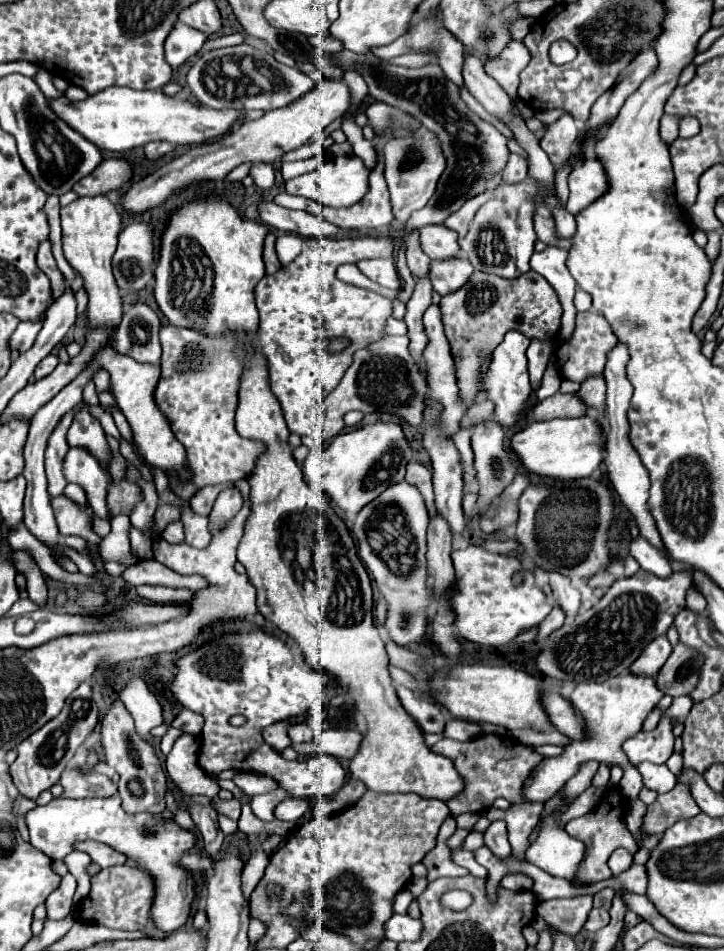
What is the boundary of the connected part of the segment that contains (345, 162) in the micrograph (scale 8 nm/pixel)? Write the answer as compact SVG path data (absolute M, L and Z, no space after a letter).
M357 155L335 157L331 161L321 163L315 171L287 181L287 193L309 197L329 207L349 207L361 201L367 191L369 191L369 169L363 165L363 161Z

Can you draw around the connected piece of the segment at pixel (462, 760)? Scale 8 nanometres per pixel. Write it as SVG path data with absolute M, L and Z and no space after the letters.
M481 735L465 743L443 739L435 743L431 751L449 757L455 763L459 775L463 777L463 791L453 799L445 801L453 817L461 813L483 813L491 807L491 803L497 797L505 797L509 803L521 803L521 785L525 777L529 777L529 773L533 771L533 765L537 765L537 761L543 759L531 747L513 743L511 737L499 735Z

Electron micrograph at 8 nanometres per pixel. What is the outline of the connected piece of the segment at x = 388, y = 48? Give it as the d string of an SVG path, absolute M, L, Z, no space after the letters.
M437 17L419 21L407 35L399 37L397 41L389 45L371 47L371 53L379 59L391 59L391 57L411 53L411 51L425 51L427 47L435 51L439 65L447 73L447 77L459 87L465 87L463 77L461 77L463 45L441 25Z

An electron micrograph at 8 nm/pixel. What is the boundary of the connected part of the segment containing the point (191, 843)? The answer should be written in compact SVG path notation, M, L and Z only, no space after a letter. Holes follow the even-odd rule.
M117 795L107 799L65 799L65 797L53 799L47 805L37 805L35 809L27 811L25 823L31 835L31 845L53 859L65 857L67 837L69 843L93 839L125 853L127 859L143 865L157 881L157 899L153 901L153 909L151 909L151 917L155 925L165 933L173 933L177 927L185 925L189 917L191 901L195 897L193 879L189 877L189 873L181 871L175 865L175 861L179 861L179 857L183 857L189 849L195 847L197 843L195 831L181 829L175 821L163 823L159 821L159 817L149 817L147 813L127 815L121 809L121 799ZM155 825L157 825L157 833L149 833L155 829Z

